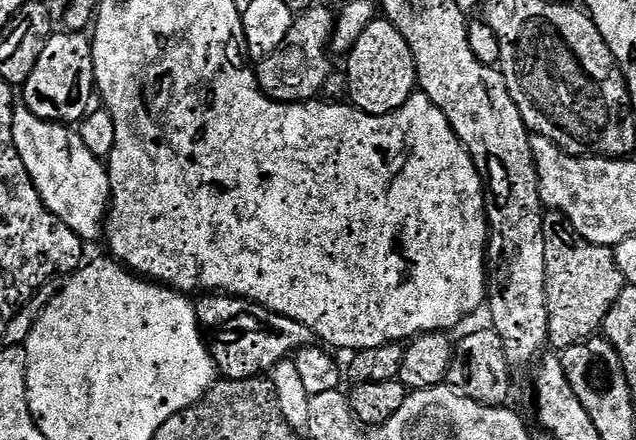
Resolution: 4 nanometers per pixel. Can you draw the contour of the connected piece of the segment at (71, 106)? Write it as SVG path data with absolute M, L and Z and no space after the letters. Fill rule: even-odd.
M58 31L52 34L21 92L23 106L41 120L66 125L81 122L89 112L88 105L95 92L91 40L83 32Z

